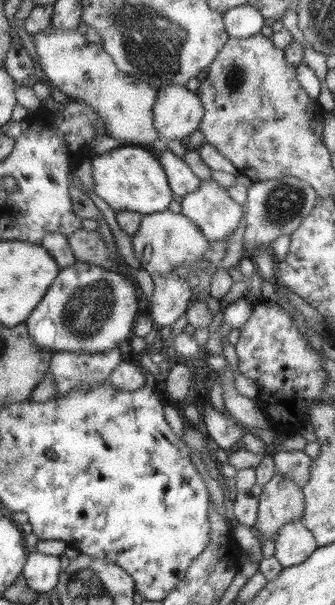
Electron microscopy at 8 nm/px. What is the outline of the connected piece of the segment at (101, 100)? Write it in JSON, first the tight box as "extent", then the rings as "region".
{"extent":[35,26,161,146],"region":[[[49,26],[35,36],[39,63],[52,87],[79,99],[102,120],[109,136],[122,145],[148,146],[161,138],[154,126],[153,107],[157,88],[123,73],[102,45],[89,43],[78,29],[61,29]]]}

